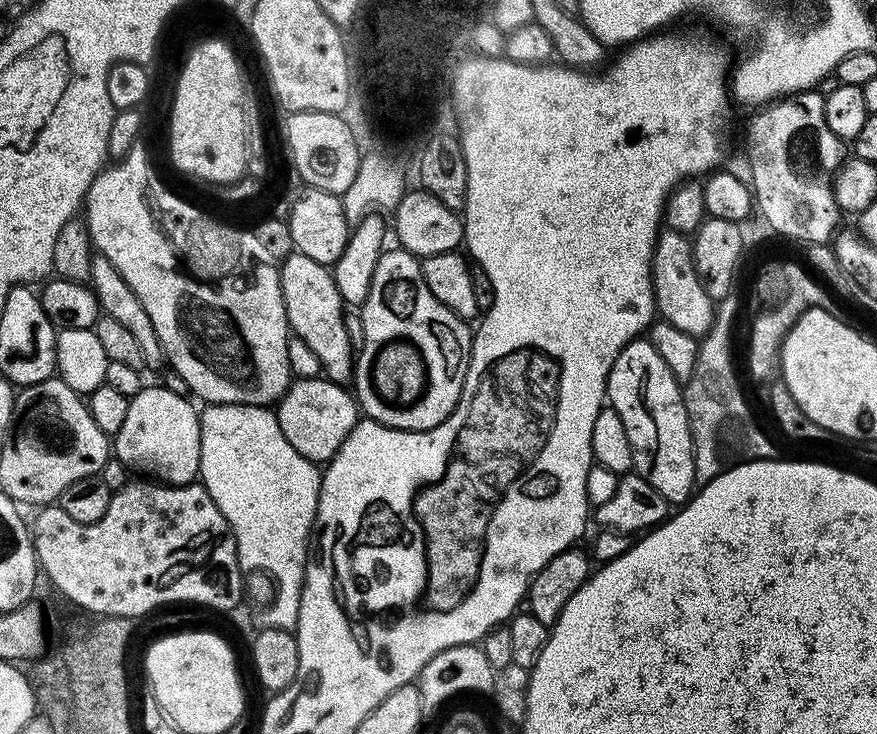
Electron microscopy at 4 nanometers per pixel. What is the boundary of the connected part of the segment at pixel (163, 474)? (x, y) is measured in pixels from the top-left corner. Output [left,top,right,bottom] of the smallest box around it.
[114,386,200,484]

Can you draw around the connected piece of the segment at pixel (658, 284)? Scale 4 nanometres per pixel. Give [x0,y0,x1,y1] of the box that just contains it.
[652,230,716,338]

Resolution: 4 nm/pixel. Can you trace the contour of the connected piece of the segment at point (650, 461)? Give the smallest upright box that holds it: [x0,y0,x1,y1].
[606,338,697,506]

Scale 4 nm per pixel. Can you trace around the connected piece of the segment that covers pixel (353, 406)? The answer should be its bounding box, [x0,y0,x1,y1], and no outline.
[274,375,362,466]

